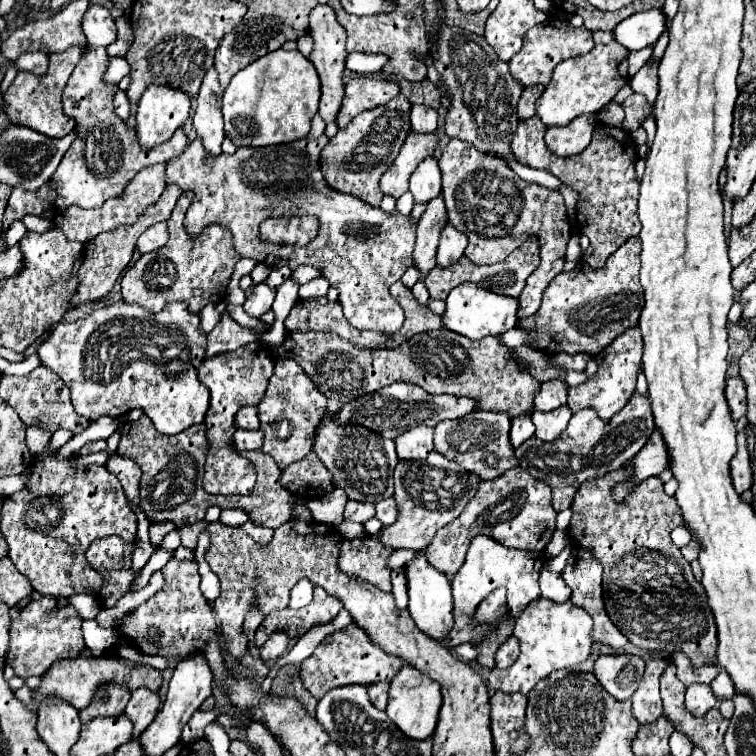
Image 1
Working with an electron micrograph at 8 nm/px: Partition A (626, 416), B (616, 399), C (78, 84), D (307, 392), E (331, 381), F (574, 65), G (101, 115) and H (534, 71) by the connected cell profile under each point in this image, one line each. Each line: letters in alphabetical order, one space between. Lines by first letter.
A
B
C G
D
E
F
H

